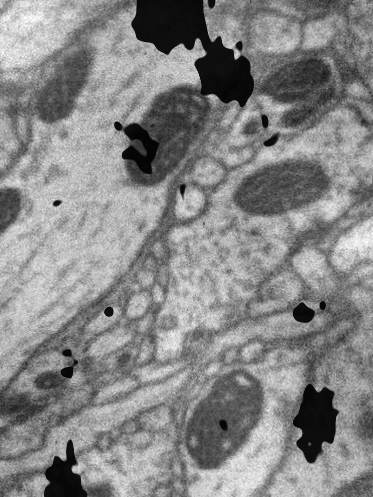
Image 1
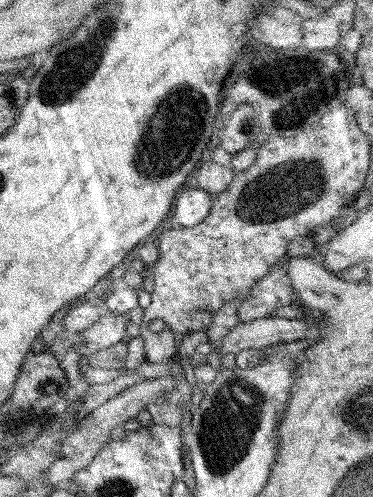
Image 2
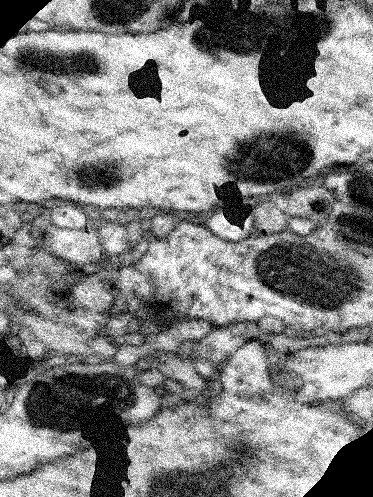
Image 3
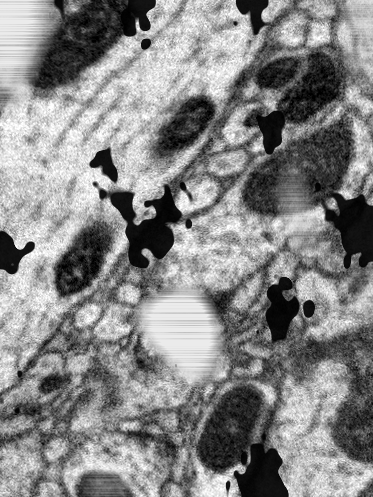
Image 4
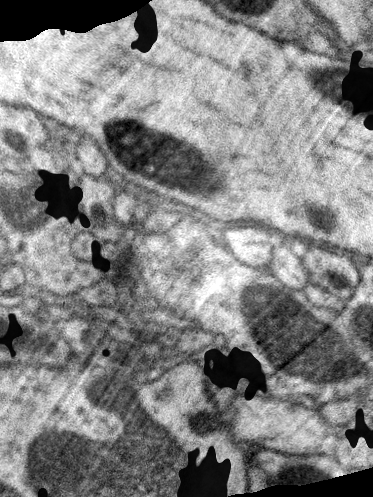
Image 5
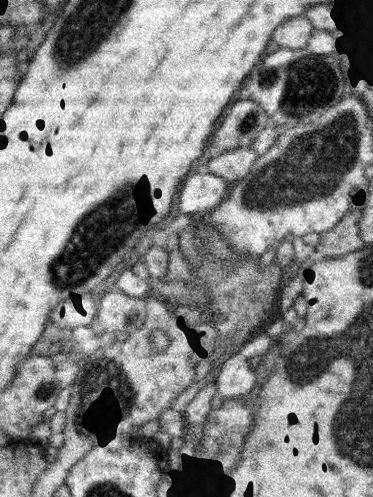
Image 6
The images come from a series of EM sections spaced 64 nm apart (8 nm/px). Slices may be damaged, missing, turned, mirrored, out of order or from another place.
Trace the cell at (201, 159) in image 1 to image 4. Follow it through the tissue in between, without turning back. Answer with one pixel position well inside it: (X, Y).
(228, 164)

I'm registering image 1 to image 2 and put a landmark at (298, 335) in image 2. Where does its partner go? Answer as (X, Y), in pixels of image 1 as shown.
(304, 331)

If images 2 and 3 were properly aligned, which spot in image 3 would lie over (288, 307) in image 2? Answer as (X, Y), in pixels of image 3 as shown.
(213, 369)

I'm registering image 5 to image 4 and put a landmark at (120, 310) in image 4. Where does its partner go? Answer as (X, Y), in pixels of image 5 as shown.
(102, 201)

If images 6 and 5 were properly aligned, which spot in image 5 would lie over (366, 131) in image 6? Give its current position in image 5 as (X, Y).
(351, 389)

